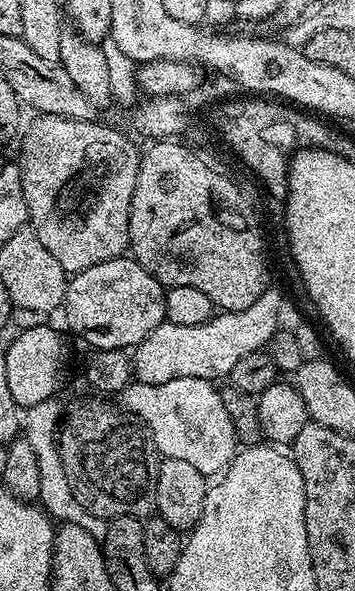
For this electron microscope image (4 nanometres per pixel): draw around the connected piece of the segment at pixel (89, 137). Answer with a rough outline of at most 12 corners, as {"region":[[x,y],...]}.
{"region":[[97,119],[24,130],[33,234],[72,275],[126,256],[141,153]]}

